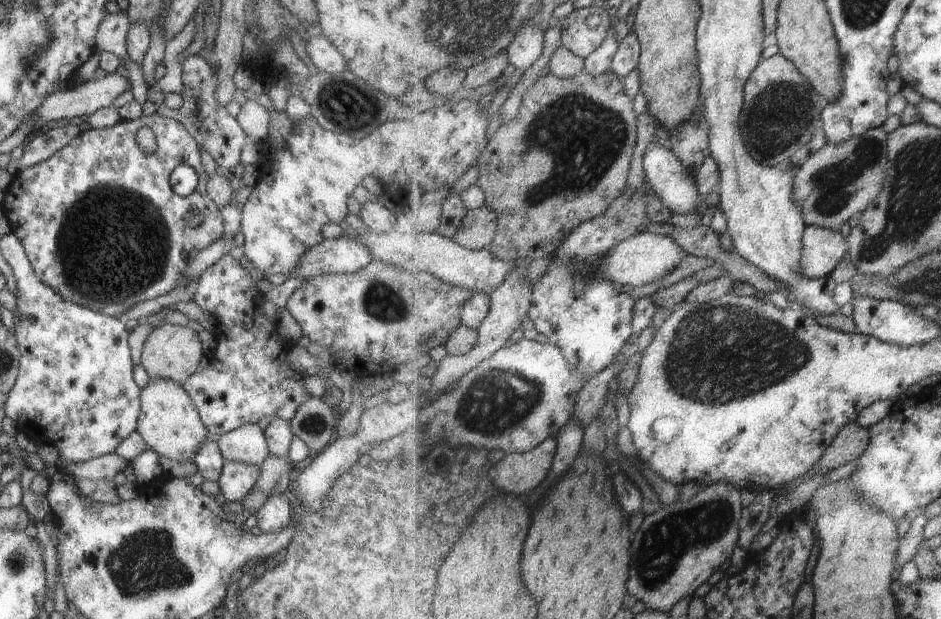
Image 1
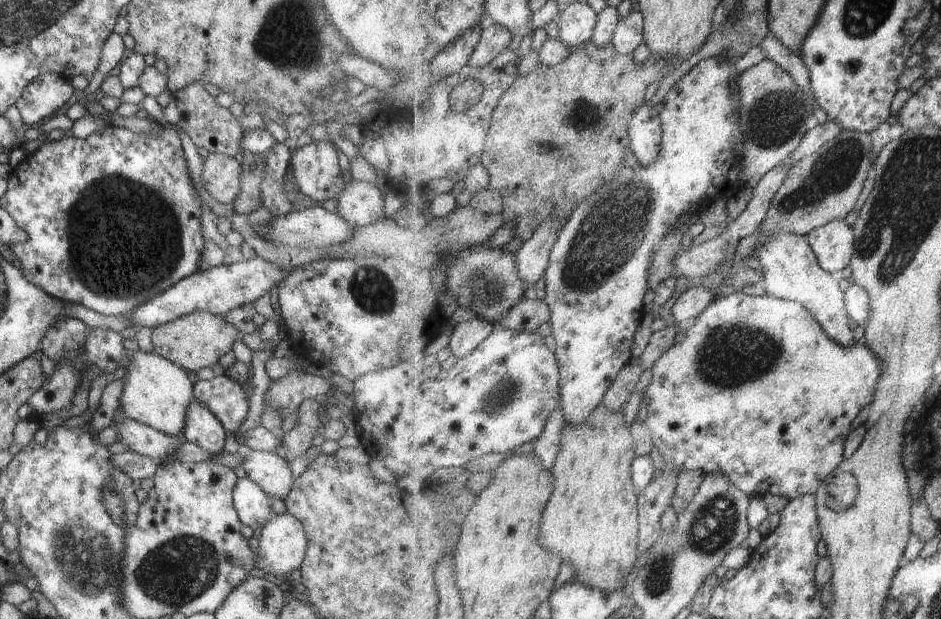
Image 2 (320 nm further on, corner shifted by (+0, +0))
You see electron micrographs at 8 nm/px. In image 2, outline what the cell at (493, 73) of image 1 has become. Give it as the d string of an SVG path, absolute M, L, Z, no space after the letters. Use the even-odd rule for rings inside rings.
M495 22L483 30L481 40L475 52L470 56L470 65L476 67L487 66L493 62L505 49L509 48L513 40L512 32L502 24Z

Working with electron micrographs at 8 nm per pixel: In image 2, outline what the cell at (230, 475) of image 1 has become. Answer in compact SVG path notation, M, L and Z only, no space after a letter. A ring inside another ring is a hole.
M237 479L232 488L232 503L240 523L249 526L252 530L263 526L269 516L268 496L248 479Z

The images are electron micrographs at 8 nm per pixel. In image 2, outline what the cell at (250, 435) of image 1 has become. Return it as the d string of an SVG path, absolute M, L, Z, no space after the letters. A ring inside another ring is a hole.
M248 450L242 468L248 479L267 496L283 501L289 494L293 480L291 470L287 460L275 452Z

